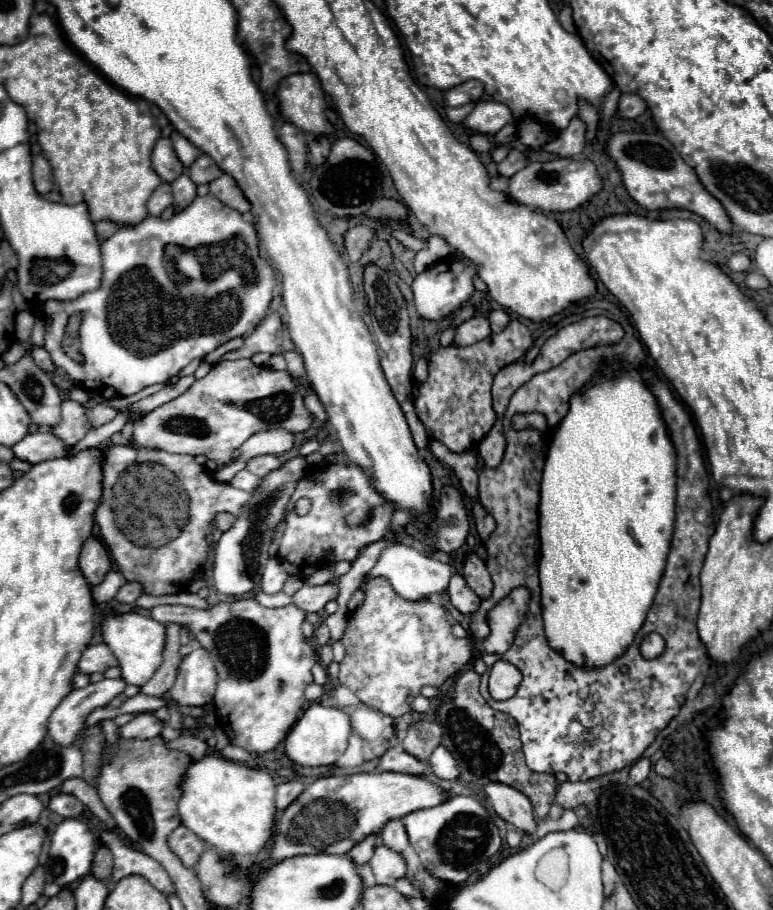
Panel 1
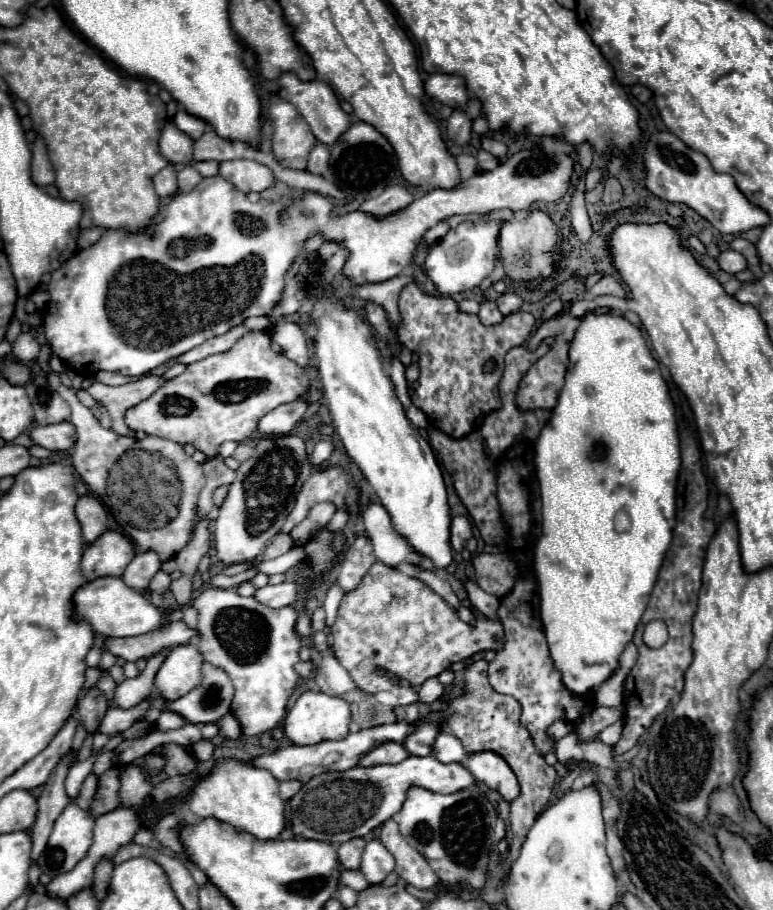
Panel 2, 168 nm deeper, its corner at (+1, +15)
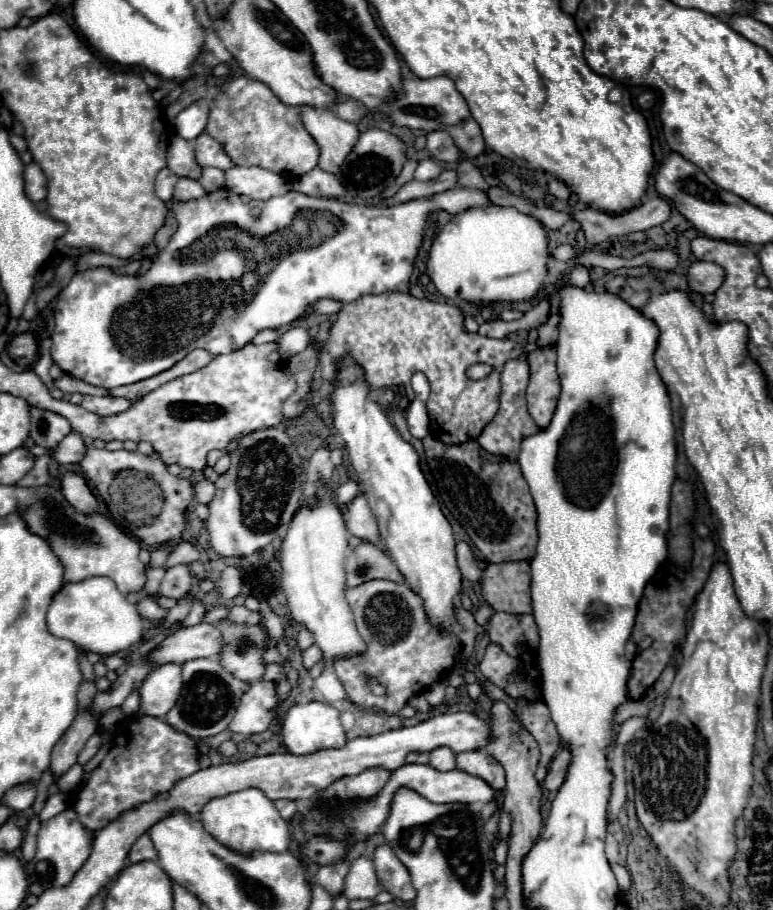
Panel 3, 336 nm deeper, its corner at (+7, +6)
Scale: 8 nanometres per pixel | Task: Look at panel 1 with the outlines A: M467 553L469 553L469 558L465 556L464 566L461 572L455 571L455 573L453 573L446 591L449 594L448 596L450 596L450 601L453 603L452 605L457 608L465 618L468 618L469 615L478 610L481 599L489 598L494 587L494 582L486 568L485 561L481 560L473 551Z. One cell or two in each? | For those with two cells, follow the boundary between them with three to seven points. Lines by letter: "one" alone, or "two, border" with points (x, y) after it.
A: two, border (461, 572), (467, 584), (482, 598)

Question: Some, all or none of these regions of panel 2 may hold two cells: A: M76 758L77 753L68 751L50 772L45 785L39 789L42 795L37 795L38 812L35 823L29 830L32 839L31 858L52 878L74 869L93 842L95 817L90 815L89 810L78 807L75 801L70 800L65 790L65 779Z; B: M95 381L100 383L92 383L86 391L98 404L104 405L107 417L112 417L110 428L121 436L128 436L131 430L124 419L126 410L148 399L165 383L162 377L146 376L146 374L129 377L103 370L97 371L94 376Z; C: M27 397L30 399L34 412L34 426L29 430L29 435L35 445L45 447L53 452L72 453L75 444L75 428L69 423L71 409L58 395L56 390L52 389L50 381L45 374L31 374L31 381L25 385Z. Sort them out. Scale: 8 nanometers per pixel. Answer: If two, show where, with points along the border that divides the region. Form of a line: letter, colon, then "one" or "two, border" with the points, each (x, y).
A: two, border (70, 800), (53, 821), (46, 845), (36, 860)
B: two, border (147, 376), (118, 385), (100, 383)
C: two, border (68, 422), (62, 421), (52, 424), (34, 425)

